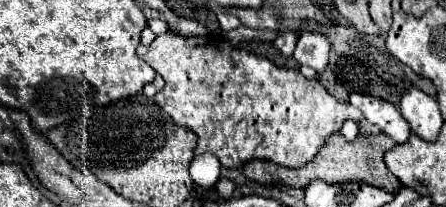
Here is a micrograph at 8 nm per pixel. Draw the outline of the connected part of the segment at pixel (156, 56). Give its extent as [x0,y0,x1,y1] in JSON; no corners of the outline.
[137,31,365,169]

